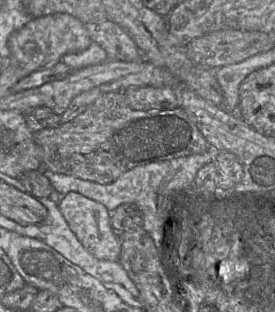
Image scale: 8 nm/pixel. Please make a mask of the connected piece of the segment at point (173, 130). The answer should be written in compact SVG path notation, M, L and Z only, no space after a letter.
M123 92L103 93L73 120L34 132L34 140L42 152L42 171L71 175L99 184L109 184L137 166L211 150L211 145L181 107L134 109L128 104Z

